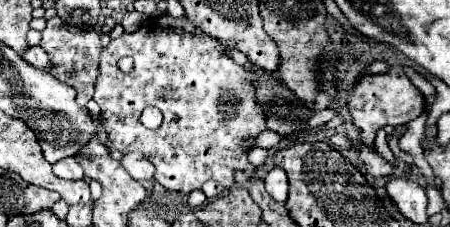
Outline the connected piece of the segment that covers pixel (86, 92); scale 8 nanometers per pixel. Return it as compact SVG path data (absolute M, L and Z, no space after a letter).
M60 17L48 19L46 29L42 31L42 41L40 47L48 53L50 59L50 75L58 77L62 83L70 85L76 89L76 103L80 107L86 107L86 103L92 99L94 93L94 81L98 77L98 59L102 53L102 43L100 35L96 31L88 31L84 35L72 35L60 21Z

